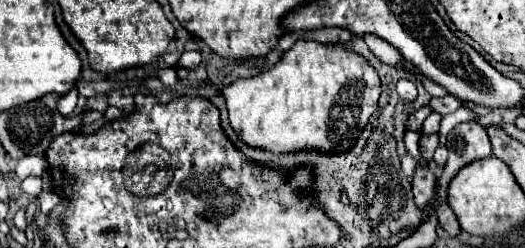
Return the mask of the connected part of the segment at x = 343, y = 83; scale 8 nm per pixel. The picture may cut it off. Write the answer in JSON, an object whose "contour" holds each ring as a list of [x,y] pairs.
{"contour":[[[298,39],[276,65],[266,67],[266,71],[254,77],[236,79],[232,85],[222,89],[222,95],[226,97],[230,125],[250,145],[264,147],[274,153],[314,147],[322,151],[346,151],[354,145],[370,115],[378,109],[380,77],[362,55],[356,55],[356,51],[348,49],[346,45]]]}

